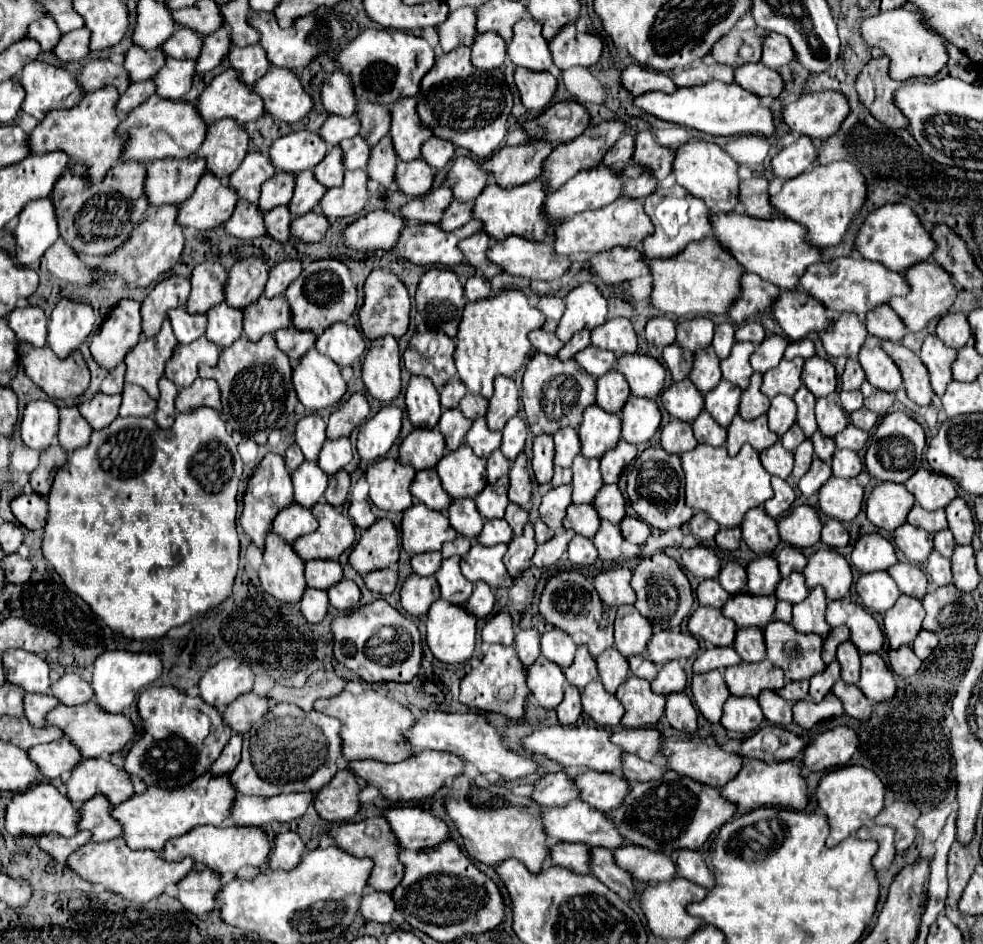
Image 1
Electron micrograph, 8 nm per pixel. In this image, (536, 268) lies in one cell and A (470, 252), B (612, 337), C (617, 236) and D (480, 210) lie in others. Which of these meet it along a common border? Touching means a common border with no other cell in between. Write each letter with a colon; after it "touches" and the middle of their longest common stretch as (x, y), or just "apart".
A: touches (492, 261)
B: apart
C: touches (559, 254)
D: touches (524, 238)

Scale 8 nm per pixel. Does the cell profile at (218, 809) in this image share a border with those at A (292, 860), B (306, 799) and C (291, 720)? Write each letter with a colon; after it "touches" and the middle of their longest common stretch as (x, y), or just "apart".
A: apart
B: touches (231, 808)
C: touches (233, 784)

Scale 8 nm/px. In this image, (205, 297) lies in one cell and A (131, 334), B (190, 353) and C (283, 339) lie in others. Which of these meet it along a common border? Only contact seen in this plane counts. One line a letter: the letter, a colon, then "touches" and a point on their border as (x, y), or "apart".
A: apart
B: apart
C: apart

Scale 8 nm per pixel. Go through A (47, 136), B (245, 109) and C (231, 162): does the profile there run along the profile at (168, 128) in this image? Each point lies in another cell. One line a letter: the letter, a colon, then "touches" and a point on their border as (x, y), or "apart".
A: touches (123, 148)
B: touches (200, 115)
C: touches (204, 140)

